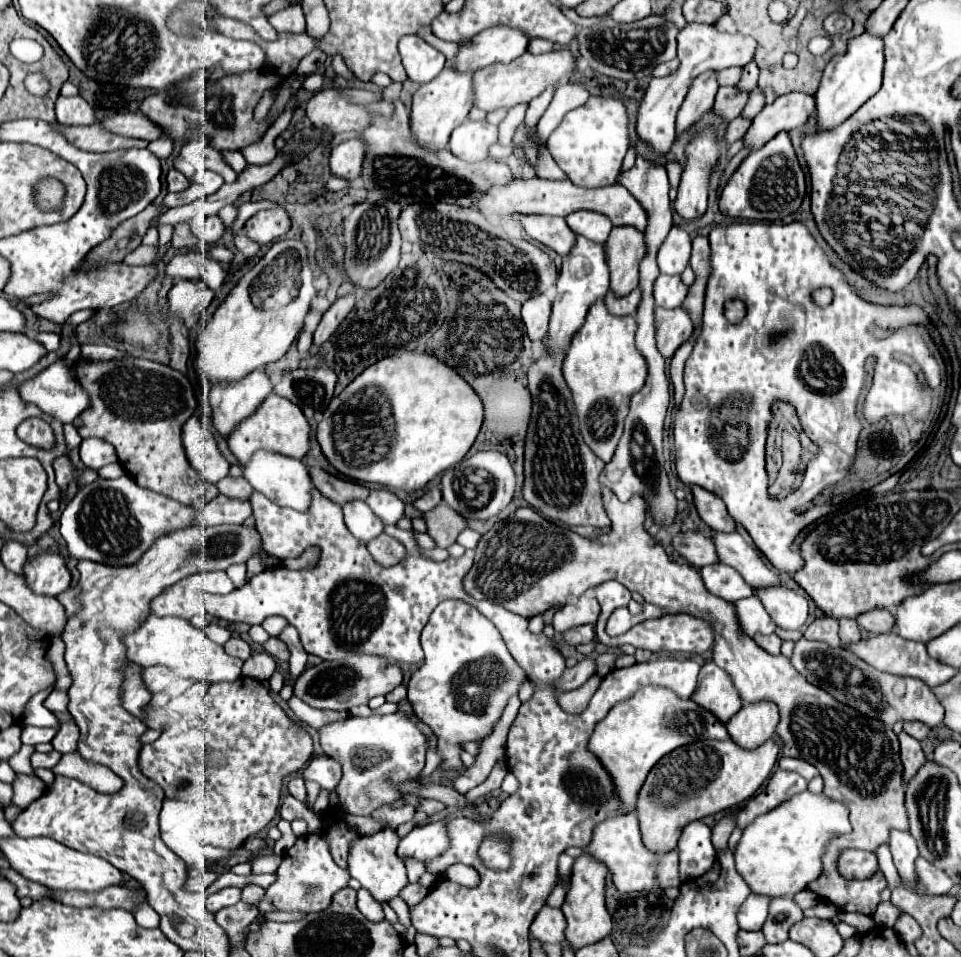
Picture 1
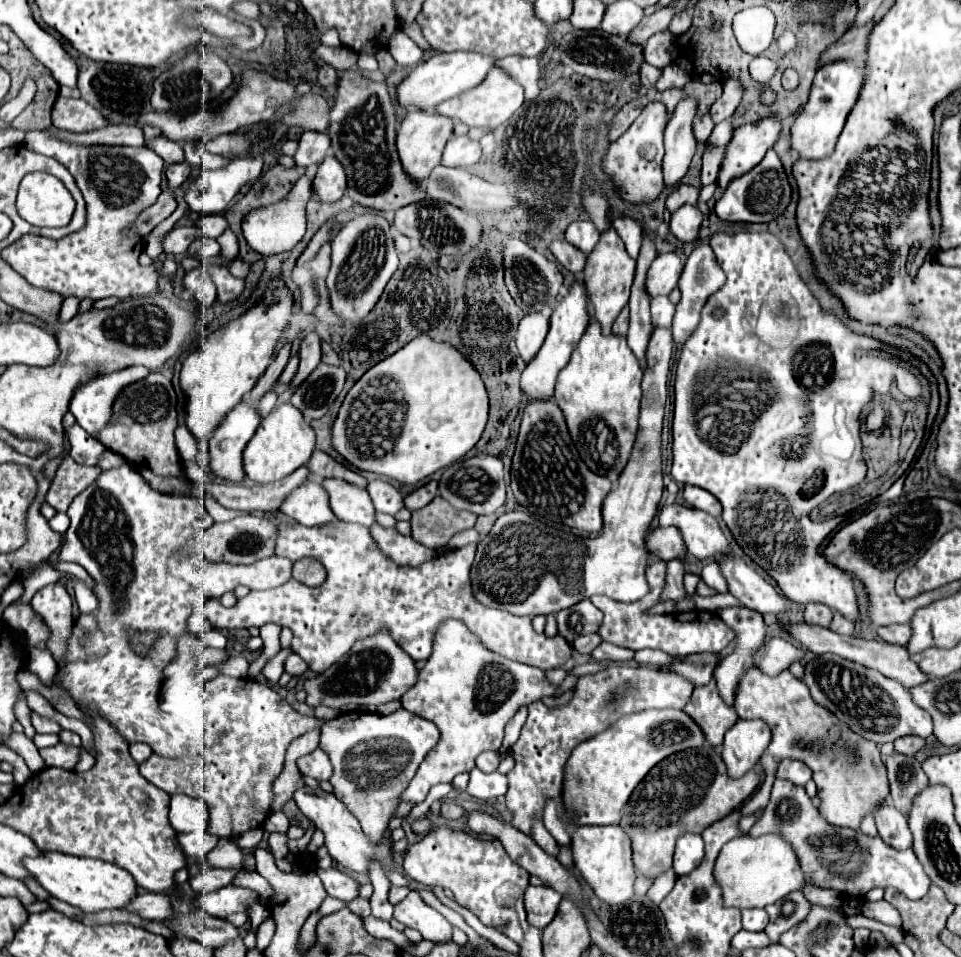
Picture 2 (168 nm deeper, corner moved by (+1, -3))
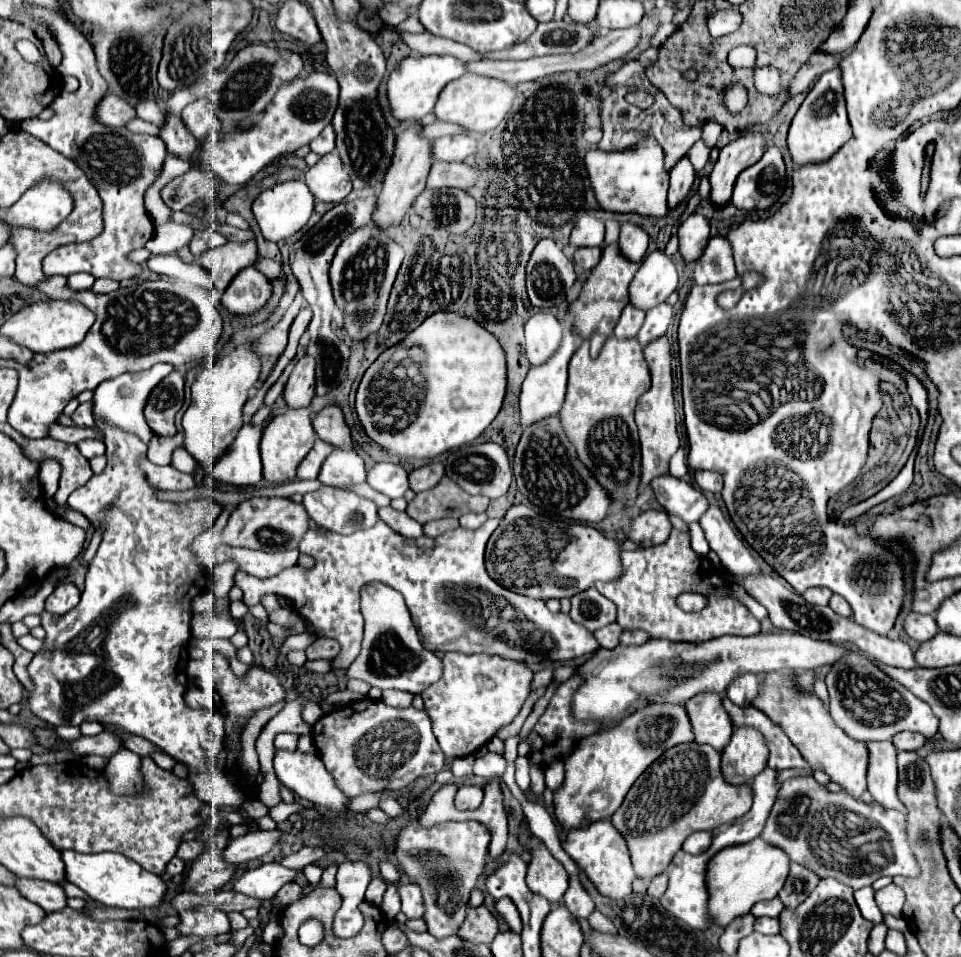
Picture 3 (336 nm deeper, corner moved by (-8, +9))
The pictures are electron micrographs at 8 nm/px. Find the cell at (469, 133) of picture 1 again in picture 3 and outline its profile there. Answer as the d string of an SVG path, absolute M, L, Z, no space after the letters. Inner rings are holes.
M455 134L455 136L441 136L433 140L433 158L443 160L443 162L465 162L469 156L475 154L477 150L477 140L465 134Z

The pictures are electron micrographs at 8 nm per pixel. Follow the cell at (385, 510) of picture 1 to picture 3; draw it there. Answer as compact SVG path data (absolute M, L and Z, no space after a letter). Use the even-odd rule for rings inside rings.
M379 462L367 472L367 484L389 498L401 498L409 488L407 470L401 464Z

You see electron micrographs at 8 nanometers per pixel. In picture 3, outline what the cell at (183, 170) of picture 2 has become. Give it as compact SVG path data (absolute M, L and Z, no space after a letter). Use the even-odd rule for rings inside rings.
M165 114L165 124L161 128L161 138L167 144L167 150L179 158L191 160L191 156L195 154L199 142L195 140L195 136L187 130L187 126L183 124L181 116L175 114Z

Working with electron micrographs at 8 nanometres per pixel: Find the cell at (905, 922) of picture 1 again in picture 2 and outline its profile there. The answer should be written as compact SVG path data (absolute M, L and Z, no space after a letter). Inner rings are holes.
M880 900L880 902L866 902L864 908L862 908L862 914L868 916L868 918L878 920L878 922L882 922L882 924L888 924L888 926L900 928L900 924L902 924L898 910L892 908L886 900Z

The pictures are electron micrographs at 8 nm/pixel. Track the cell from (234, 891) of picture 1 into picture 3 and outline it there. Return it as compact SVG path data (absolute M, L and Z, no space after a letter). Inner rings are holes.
M269 862L247 870L241 878L233 882L233 890L251 898L271 900L283 884L295 882L297 874L299 870L289 870L279 862Z

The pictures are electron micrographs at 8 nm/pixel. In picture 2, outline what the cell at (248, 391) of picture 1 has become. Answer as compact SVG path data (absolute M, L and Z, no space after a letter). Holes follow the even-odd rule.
M242 398L214 428L210 438L210 468L216 476L242 482L246 476L242 472L242 448L254 436L260 424L260 414L256 406Z

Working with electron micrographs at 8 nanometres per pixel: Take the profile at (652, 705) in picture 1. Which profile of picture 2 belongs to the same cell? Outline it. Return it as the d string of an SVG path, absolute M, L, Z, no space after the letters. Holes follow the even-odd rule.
M664 708L664 710L642 710L630 716L622 716L614 724L610 724L604 732L598 736L578 744L566 764L566 804L578 812L578 824L596 824L596 826L606 826L606 824L618 824L622 820L622 810L634 792L636 784L642 782L642 778L666 756L686 750L686 748L698 748L706 742L704 732L694 720L684 712L684 710L674 710L674 708Z

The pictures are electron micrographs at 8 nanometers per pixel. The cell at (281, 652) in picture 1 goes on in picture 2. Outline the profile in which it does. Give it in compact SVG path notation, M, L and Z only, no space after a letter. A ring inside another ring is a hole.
M292 652L292 654L286 658L284 668L286 668L286 672L290 672L292 676L298 676L298 674L302 674L304 670L308 670L308 664L306 664L298 654Z

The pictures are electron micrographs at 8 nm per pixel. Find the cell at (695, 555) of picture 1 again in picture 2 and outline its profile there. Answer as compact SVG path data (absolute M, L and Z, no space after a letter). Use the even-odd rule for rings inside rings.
M674 526L652 530L648 536L648 548L652 554L656 554L664 562L668 562L672 558L680 560L688 554L686 542L684 542L680 530Z

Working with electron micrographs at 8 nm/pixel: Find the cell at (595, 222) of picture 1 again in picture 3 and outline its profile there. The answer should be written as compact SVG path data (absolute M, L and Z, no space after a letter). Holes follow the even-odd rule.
M585 214L583 218L577 220L571 236L569 236L569 244L573 248L585 248L585 246L601 246L605 236L605 226L601 220Z

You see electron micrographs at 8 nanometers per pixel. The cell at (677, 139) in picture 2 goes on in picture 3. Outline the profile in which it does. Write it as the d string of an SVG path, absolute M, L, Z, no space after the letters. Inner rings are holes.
M681 158L675 168L671 170L671 186L669 186L669 194L667 194L667 206L669 210L675 210L681 202L687 200L689 190L693 186L695 180L695 170L689 164L687 158Z

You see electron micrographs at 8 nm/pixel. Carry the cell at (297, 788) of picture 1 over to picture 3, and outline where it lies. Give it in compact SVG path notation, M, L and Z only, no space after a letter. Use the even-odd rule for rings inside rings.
M275 750L275 758L273 758L273 766L275 766L275 774L281 780L281 784L285 784L291 792L295 792L301 798L311 800L313 804L319 806L327 806L331 810L347 810L345 804L349 802L349 798L343 796L343 792L339 792L339 788L335 788L335 782L331 780L331 774L323 768L323 762L319 760L319 756L315 752L299 752L299 750Z

